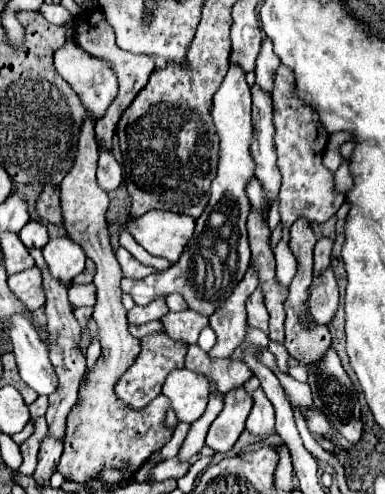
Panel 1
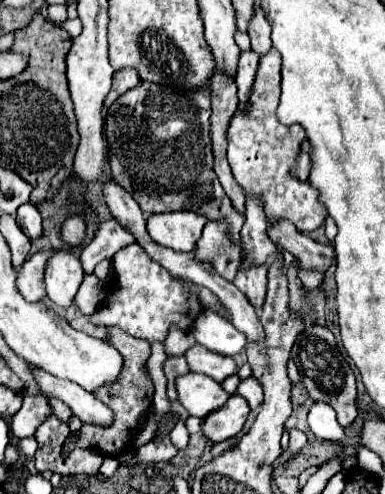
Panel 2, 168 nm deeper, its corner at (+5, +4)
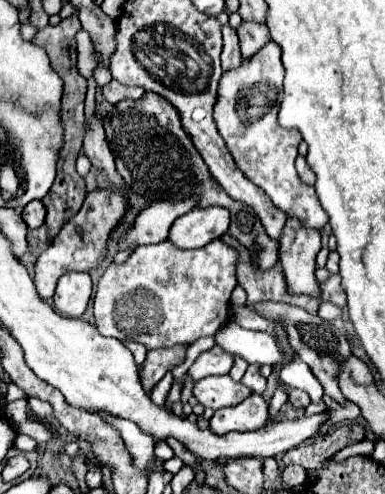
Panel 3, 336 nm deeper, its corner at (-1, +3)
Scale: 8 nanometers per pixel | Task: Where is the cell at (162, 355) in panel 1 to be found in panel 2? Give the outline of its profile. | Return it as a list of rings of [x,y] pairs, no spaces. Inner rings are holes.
[[[167,356],[165,364],[163,364],[163,372],[165,372],[165,378],[167,378],[167,396],[169,396],[169,400],[177,400],[175,378],[189,372],[185,358],[183,356]]]

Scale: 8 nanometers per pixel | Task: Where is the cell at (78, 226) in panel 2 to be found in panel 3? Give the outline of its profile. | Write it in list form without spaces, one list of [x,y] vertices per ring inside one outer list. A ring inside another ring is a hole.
[[[97,189],[91,191],[81,207],[81,211],[71,217],[59,231],[59,235],[53,239],[53,243],[39,255],[35,265],[35,287],[41,299],[51,299],[55,293],[55,285],[63,273],[69,271],[91,271],[101,265],[107,241],[113,233],[113,229],[119,225],[119,221],[125,217],[129,209],[129,197],[121,191],[109,191],[109,189]]]

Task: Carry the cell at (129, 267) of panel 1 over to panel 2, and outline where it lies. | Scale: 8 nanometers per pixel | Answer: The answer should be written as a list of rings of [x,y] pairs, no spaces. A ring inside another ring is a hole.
[[[129,244],[113,256],[113,272],[115,302],[105,304],[95,314],[91,314],[89,318],[93,324],[119,326],[135,338],[163,342],[171,324],[191,328],[193,320],[201,312],[201,302],[197,294],[191,294],[185,286],[175,282],[173,276],[165,268],[161,268],[153,258],[149,258],[147,252],[137,244]]]

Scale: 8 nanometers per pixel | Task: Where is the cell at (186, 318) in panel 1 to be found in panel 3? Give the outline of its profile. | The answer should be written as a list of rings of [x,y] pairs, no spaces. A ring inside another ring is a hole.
[[[171,371],[151,389],[151,399],[157,403],[157,405],[165,405],[163,401],[165,401],[165,397],[167,397],[167,393],[169,393],[169,389],[171,389],[171,383],[173,383],[173,375],[171,375]]]

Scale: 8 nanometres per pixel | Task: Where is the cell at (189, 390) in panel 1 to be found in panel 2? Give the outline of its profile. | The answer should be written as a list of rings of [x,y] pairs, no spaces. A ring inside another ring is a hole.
[[[189,372],[185,376],[179,376],[175,380],[175,388],[181,406],[189,412],[189,416],[197,418],[205,418],[213,410],[221,408],[229,398],[229,394],[221,388],[221,384],[217,384],[205,374]]]

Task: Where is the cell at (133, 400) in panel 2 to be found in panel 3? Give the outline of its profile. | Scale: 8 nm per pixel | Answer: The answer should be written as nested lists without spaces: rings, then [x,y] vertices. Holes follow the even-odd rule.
[[[175,345],[175,347],[167,347],[167,349],[153,349],[153,351],[149,351],[147,359],[145,359],[145,365],[139,371],[143,389],[149,393],[153,389],[153,385],[167,371],[171,371],[173,367],[183,363],[185,351],[187,351],[187,345]]]

